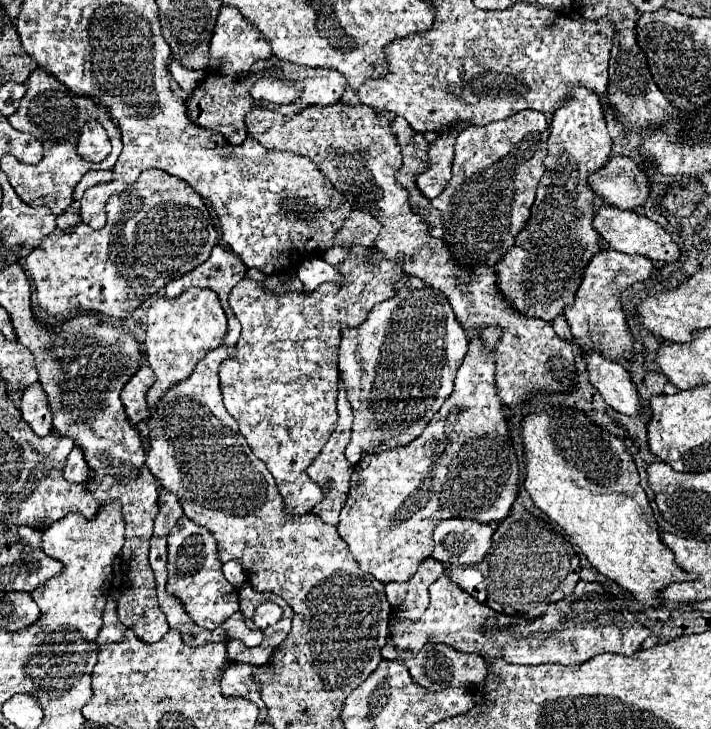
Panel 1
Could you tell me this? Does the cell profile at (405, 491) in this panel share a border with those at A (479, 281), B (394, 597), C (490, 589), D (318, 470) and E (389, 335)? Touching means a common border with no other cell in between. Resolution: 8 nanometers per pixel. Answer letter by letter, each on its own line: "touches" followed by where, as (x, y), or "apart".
A: touches (495, 365)
B: touches (412, 576)
C: touches (503, 519)
D: touches (347, 495)
E: touches (431, 417)

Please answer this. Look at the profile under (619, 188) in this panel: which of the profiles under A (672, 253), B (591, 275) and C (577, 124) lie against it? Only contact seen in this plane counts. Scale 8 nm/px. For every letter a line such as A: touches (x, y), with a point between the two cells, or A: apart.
A: touches (621, 208)
B: apart
C: touches (595, 172)

